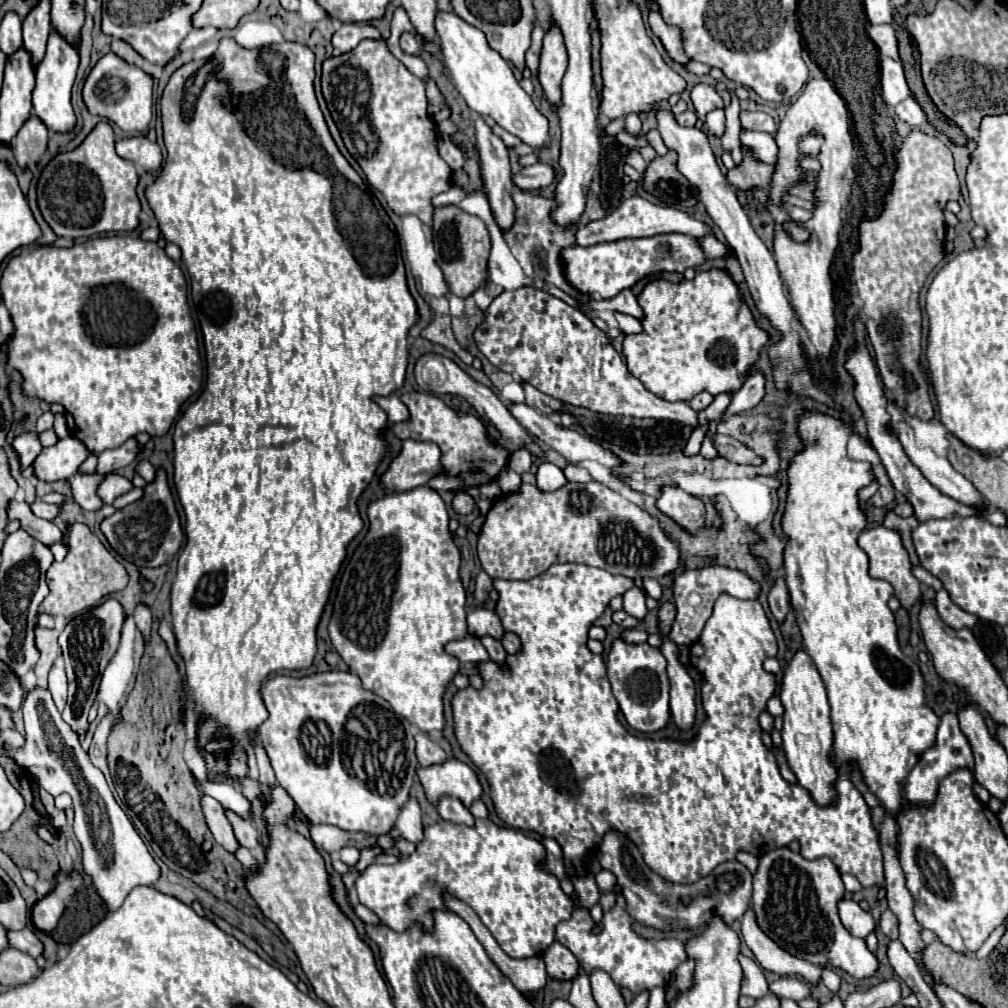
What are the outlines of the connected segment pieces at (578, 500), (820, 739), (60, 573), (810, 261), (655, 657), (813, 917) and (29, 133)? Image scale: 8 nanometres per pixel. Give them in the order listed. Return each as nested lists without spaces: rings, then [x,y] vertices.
[[[568,482],[554,492],[542,492],[532,484],[522,484],[518,492],[498,498],[486,514],[486,522],[478,540],[478,556],[482,568],[490,574],[490,578],[530,580],[546,572],[552,564],[574,562],[596,566],[610,574],[622,574],[636,580],[646,576],[658,578],[672,572],[678,566],[680,550],[676,542],[664,534],[654,516],[650,516],[646,510],[642,510],[622,494],[610,490],[600,482]]]
[[[800,648],[794,652],[792,660],[780,682],[780,702],[784,706],[784,728],[782,728],[782,750],[792,772],[798,778],[798,784],[810,790],[812,798],[826,806],[834,800],[834,778],[836,770],[828,760],[832,750],[832,724],[830,724],[830,706],[826,698],[824,682],[810,660],[810,656]]]
[[[74,524],[68,530],[68,544],[70,550],[64,558],[64,562],[54,562],[50,566],[46,578],[50,586],[50,594],[44,598],[40,610],[48,612],[52,616],[74,616],[76,612],[94,606],[102,598],[106,598],[112,592],[118,592],[126,586],[128,574],[124,566],[108,552],[108,548],[90,532],[86,524]]]
[[[826,78],[822,80],[810,80],[804,88],[804,92],[800,94],[800,98],[788,108],[784,120],[780,122],[780,128],[776,132],[776,144],[780,148],[780,154],[778,154],[778,164],[776,164],[776,174],[772,178],[772,190],[768,192],[770,196],[770,214],[772,214],[772,220],[774,222],[786,222],[786,218],[790,218],[784,210],[782,210],[782,196],[786,194],[788,186],[792,186],[792,182],[802,176],[802,168],[798,166],[798,158],[802,158],[802,154],[798,154],[798,134],[806,134],[806,130],[822,130],[824,134],[824,146],[822,146],[822,154],[818,156],[818,160],[822,162],[822,172],[818,172],[818,192],[816,192],[816,210],[814,210],[814,218],[808,220],[806,224],[806,230],[810,230],[810,234],[814,234],[814,238],[810,238],[810,242],[806,242],[806,246],[802,246],[800,242],[790,242],[790,236],[788,234],[782,234],[782,230],[776,230],[776,238],[774,238],[774,258],[778,262],[778,270],[786,282],[786,288],[790,292],[790,300],[792,300],[792,306],[796,310],[796,314],[800,316],[800,322],[804,324],[806,332],[808,332],[808,338],[810,338],[810,344],[814,346],[814,352],[818,352],[820,358],[828,360],[832,356],[832,348],[834,348],[834,342],[836,342],[836,316],[834,316],[834,310],[836,310],[836,294],[834,294],[834,280],[830,276],[830,266],[832,266],[832,260],[834,260],[834,254],[836,254],[836,248],[838,248],[838,234],[840,234],[840,228],[842,228],[842,218],[840,218],[840,212],[846,204],[846,170],[850,168],[850,160],[852,160],[852,152],[854,152],[854,142],[852,142],[852,136],[850,136],[850,124],[848,124],[848,108],[846,108],[846,102],[842,100],[842,96],[834,90],[832,82],[828,82]]]
[[[620,638],[614,640],[612,650],[606,658],[608,680],[612,684],[612,692],[624,712],[628,724],[638,732],[656,732],[664,728],[670,720],[668,706],[668,676],[666,676],[666,658],[660,648],[652,648],[650,644],[626,644]]]
[[[778,848],[760,858],[754,874],[752,910],[758,926],[780,948],[796,958],[814,964],[832,964],[862,980],[876,972],[878,960],[862,938],[854,938],[838,918],[838,902],[844,898],[844,884],[830,858],[806,860],[790,848]]]
[[[32,116],[30,122],[26,122],[26,126],[22,126],[22,130],[18,132],[18,138],[14,138],[12,142],[18,166],[22,170],[34,166],[46,152],[46,146],[48,146],[48,130],[46,126],[42,126],[42,122],[38,122],[38,118]]]

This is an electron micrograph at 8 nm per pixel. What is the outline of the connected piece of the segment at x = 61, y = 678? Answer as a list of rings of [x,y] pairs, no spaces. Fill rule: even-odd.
[[[58,658],[48,674],[48,690],[50,690],[58,710],[64,710],[64,706],[66,706],[66,688],[68,688],[68,684],[66,684],[64,662],[62,662],[62,658]]]

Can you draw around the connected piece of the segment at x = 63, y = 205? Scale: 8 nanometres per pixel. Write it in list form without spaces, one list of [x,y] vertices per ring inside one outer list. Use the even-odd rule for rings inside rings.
[[[100,122],[72,152],[58,154],[42,172],[38,182],[38,206],[44,220],[62,238],[90,238],[104,232],[130,232],[140,226],[140,200],[136,194],[138,172],[130,160],[124,160],[114,150],[114,130],[110,124]]]

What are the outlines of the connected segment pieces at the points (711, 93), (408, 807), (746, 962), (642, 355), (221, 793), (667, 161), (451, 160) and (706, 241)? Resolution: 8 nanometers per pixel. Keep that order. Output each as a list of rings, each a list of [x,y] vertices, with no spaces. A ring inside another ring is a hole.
[[[698,84],[694,86],[692,90],[692,102],[694,102],[694,108],[696,108],[696,114],[700,118],[704,118],[710,110],[716,110],[716,108],[724,108],[724,102],[720,98],[720,94],[708,86],[708,84]]]
[[[410,796],[408,802],[404,804],[394,828],[384,834],[384,836],[378,836],[376,842],[372,844],[372,848],[382,848],[382,850],[390,850],[394,848],[396,840],[398,838],[404,838],[408,842],[422,842],[424,838],[424,828],[422,828],[422,810],[420,810],[420,802],[416,800],[416,796]]]
[[[740,954],[740,964],[742,964],[742,970],[744,970],[742,994],[750,996],[754,1000],[766,996],[768,994],[768,982],[766,982],[766,978],[762,974],[762,968],[754,960],[750,960],[750,958],[746,958],[742,954]]]
[[[722,270],[696,272],[694,280],[682,280],[678,284],[654,280],[638,296],[638,304],[644,310],[644,332],[624,338],[626,364],[634,378],[668,402],[690,402],[702,390],[714,396],[720,392],[732,394],[748,378],[750,366],[758,360],[760,348],[768,342],[768,334],[756,326],[750,308],[744,304],[740,288]]]
[[[206,780],[204,786],[198,786],[204,794],[216,798],[226,810],[232,810],[234,814],[238,814],[240,818],[250,818],[252,816],[252,804],[244,798],[244,794],[240,790],[236,790],[232,784],[224,784],[224,782],[210,782]]]
[[[670,150],[666,156],[656,156],[644,172],[644,190],[660,198],[666,206],[688,210],[698,202],[698,188],[692,186],[676,168],[678,154]]]
[[[440,136],[440,140],[438,140],[438,150],[440,150],[440,156],[442,156],[442,158],[448,162],[448,166],[452,168],[452,172],[462,170],[466,158],[464,158],[464,154],[452,144],[452,140],[450,140],[448,136]]]
[[[706,236],[706,238],[700,238],[702,242],[702,250],[706,250],[706,254],[710,258],[726,258],[728,250],[726,246],[716,238],[716,236]]]

